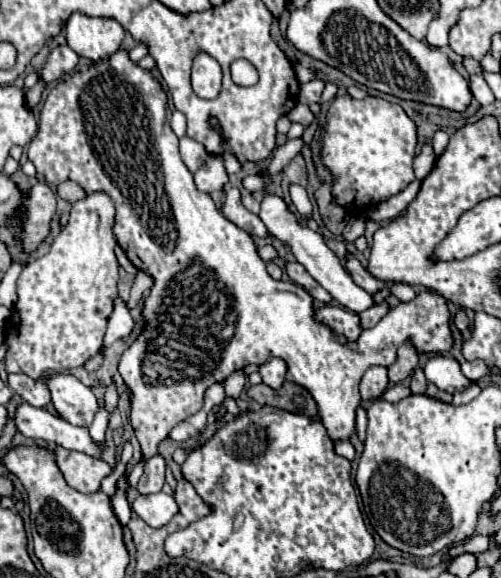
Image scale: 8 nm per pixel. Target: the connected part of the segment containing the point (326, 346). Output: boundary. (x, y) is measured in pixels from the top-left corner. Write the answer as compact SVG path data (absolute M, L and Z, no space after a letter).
M115 52L111 58L109 58L109 64L93 64L91 68L87 68L85 72L73 72L73 76L67 76L63 82L59 82L51 92L49 92L49 98L45 100L43 104L43 110L41 110L41 118L39 118L39 132L37 136L31 140L29 144L29 160L35 164L37 172L45 176L47 184L59 184L59 182L65 182L65 180L73 180L77 184L81 184L81 188L89 194L89 192L95 192L95 190L103 190L107 192L113 202L115 202L115 208L117 208L117 216L115 216L115 226L113 226L113 232L115 232L115 238L119 242L119 246L125 250L127 258L131 260L131 264L135 268L139 268L141 272L149 274L153 278L153 288L149 292L147 298L143 298L143 320L145 320L145 326L141 330L141 334L135 338L135 342L123 352L121 360L119 360L119 374L121 378L125 380L125 384L129 386L131 390L131 426L135 430L135 436L141 444L141 460L133 466L133 470L129 472L129 486L137 486L137 480L141 478L143 474L143 466L145 462L157 454L157 448L159 448L159 442L167 438L167 434L171 432L173 426L177 426L179 422L183 422L185 418L193 416L197 410L203 408L203 394L205 390L215 384L215 382L225 382L225 378L237 370L243 370L245 366L249 364L267 364L271 358L283 358L287 362L287 374L285 374L285 380L287 382L297 382L299 386L307 388L307 392L313 396L313 400L317 402L317 408L319 408L319 418L329 434L329 438L333 442L337 440L349 440L355 432L355 410L357 406L361 404L361 396L359 396L359 380L363 376L363 372L369 368L369 366L389 366L391 362L395 362L395 356L397 356L397 348L405 342L411 342L413 348L417 350L417 354L443 354L443 352L449 352L455 344L455 338L453 338L453 332L451 332L451 314L449 314L449 306L447 306L447 300L437 294L437 292L421 292L417 294L411 302L401 302L397 304L395 308L389 310L389 314L373 328L365 330L357 342L347 342L345 338L341 336L335 336L333 332L329 332L329 328L325 328L323 324L317 324L313 320L313 300L311 296L297 284L293 282L281 282L281 280L273 280L269 274L267 274L267 268L265 268L265 262L261 260L261 256L257 254L257 246L253 244L253 238L241 230L239 226L235 226L233 222L229 222L221 210L215 206L215 202L209 198L209 194L205 192L199 192L197 186L193 184L193 174L185 168L183 160L179 158L179 138L173 134L173 130L169 128L169 106L167 106L167 96L165 92L161 90L161 84L153 80L151 72L147 70L141 70L139 66L135 66L127 52Z

